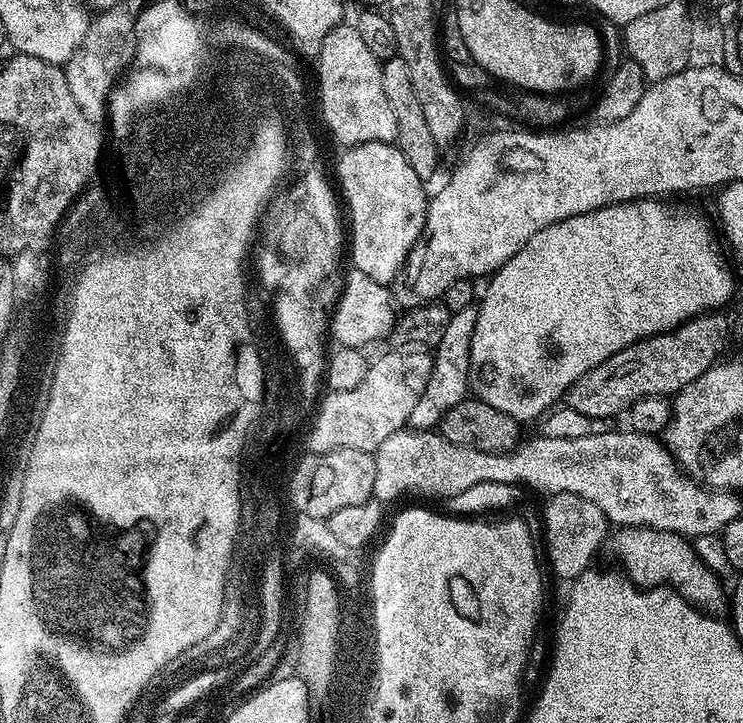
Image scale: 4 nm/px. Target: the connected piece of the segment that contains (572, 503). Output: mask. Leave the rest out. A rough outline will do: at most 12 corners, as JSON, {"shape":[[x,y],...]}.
{"shape":[[563,492],[548,496],[544,540],[565,582],[593,567],[606,514]]}

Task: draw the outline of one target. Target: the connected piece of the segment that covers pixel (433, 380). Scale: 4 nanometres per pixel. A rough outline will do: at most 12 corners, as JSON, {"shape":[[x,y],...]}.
{"shape":[[477,307],[451,313],[407,425],[437,429],[467,399]]}

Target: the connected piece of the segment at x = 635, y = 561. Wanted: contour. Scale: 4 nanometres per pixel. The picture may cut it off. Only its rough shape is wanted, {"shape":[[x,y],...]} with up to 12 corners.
{"shape":[[620,526],[610,548],[637,588],[675,588],[708,614],[721,577],[691,539]]}

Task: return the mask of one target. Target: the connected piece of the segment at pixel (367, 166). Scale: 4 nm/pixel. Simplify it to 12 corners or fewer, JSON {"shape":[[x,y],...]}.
{"shape":[[395,143],[336,164],[355,271],[391,285],[428,213]]}

